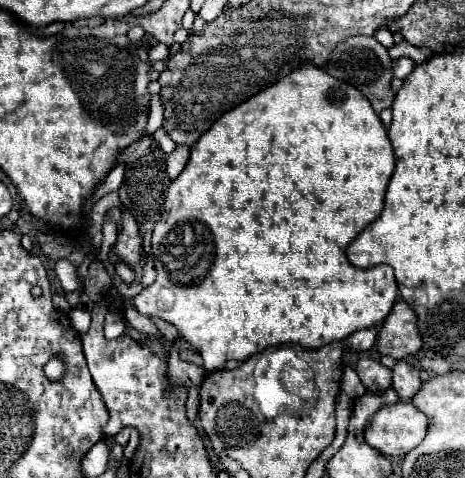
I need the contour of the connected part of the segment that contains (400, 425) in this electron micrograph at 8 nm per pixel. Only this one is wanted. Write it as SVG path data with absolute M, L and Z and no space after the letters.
M411 402L383 406L365 426L365 442L385 456L405 456L423 442L427 418Z

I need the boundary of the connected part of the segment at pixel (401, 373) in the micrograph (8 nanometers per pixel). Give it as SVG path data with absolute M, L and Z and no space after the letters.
M397 360L395 366L391 368L393 372L393 388L397 390L401 400L411 400L417 390L421 388L421 378L415 366L411 366L405 360Z

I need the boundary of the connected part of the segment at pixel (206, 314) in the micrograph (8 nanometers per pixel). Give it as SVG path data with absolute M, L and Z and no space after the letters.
M301 62L293 74L287 74L283 80L271 84L269 88L261 90L241 106L225 112L191 148L191 158L185 170L171 182L165 198L165 212L161 220L153 228L151 240L151 254L155 260L157 280L143 288L135 298L133 306L145 316L159 316L171 322L179 334L201 352L203 366L207 372L217 368L225 368L227 360L247 360L249 356L265 350L267 346L279 344L301 344L303 348L321 348L329 342L339 342L353 334L355 330L381 326L381 322L391 312L397 300L397 282L393 276L393 268L387 264L379 264L367 270L353 268L345 250L349 242L377 218L379 210L383 208L383 198L391 174L395 170L395 152L389 142L387 130L381 124L379 116L369 106L369 100L355 88L349 86L329 74L323 68L313 66L313 62Z

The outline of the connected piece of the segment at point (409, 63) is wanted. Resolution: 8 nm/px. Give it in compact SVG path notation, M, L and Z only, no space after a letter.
M407 56L393 60L393 74L395 74L395 78L405 78L413 68L415 68L415 62L411 58L407 58Z

